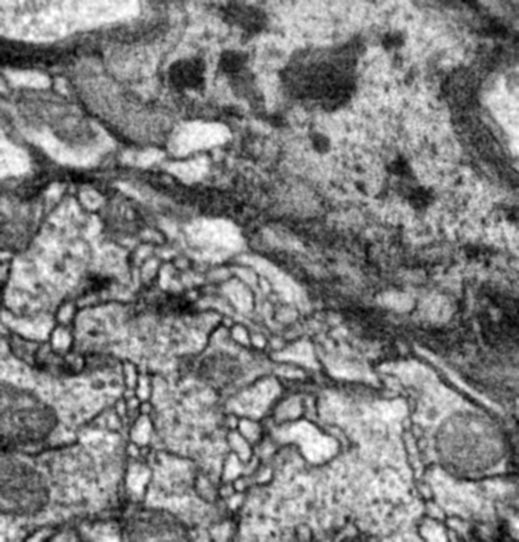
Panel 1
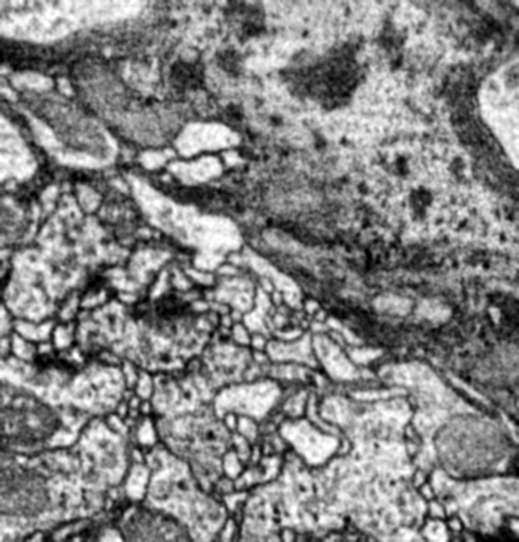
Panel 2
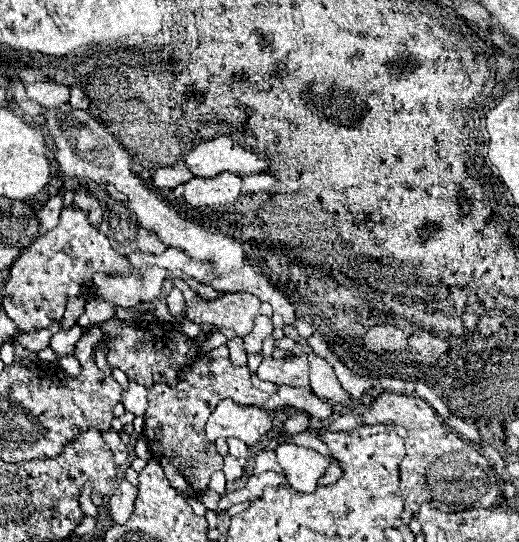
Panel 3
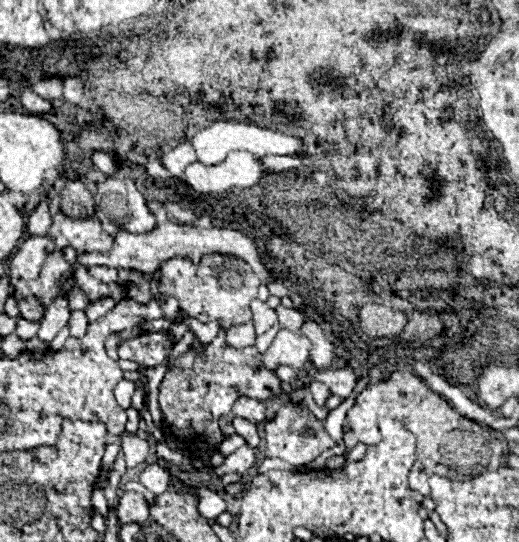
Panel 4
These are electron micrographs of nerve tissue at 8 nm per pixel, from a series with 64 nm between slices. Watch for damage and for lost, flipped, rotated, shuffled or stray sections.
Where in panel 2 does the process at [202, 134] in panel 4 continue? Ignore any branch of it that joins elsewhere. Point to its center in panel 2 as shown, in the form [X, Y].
[201, 136]

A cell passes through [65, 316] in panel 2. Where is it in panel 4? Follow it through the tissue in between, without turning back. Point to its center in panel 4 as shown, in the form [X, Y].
[78, 300]

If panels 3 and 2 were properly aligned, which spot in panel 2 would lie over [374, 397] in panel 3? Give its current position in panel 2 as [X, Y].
[380, 368]

